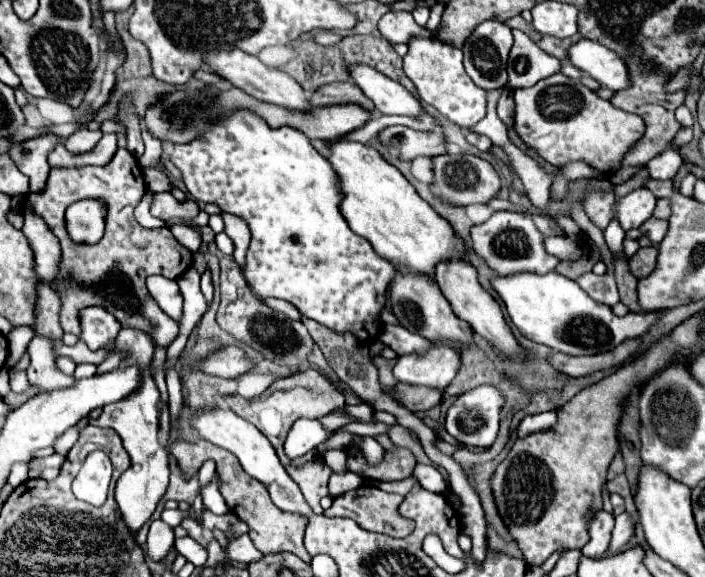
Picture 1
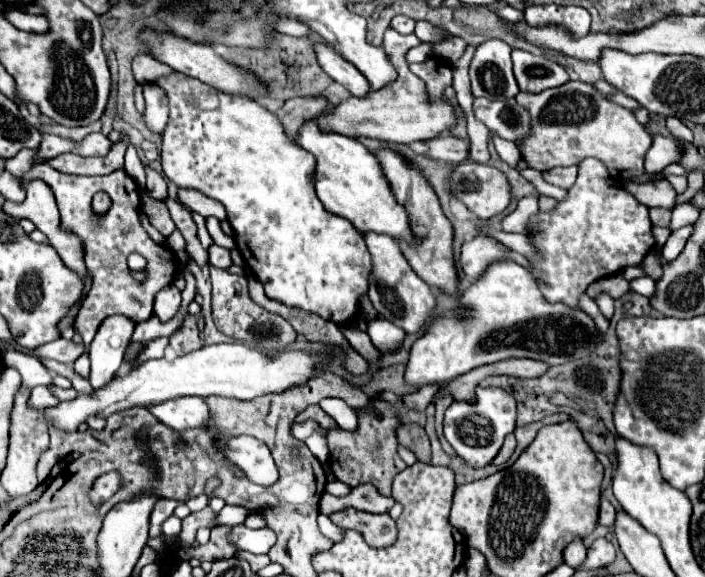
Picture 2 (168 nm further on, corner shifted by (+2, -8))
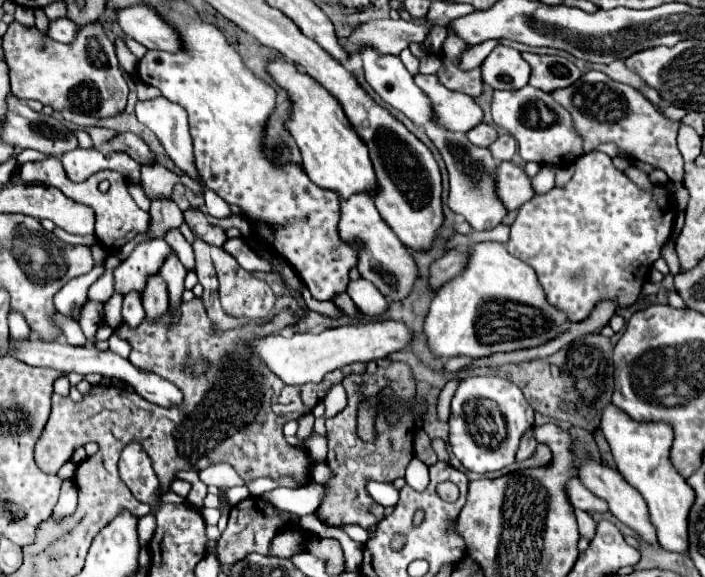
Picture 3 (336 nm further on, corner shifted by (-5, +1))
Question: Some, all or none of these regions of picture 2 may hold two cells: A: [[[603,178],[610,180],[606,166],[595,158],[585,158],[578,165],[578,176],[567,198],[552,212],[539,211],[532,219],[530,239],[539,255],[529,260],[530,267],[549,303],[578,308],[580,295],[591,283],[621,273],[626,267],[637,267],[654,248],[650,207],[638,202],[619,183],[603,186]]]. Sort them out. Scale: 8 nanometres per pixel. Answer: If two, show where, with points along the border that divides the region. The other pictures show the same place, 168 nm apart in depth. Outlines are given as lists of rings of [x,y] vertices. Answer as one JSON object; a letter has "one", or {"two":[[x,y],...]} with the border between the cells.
{"A":"one"}

